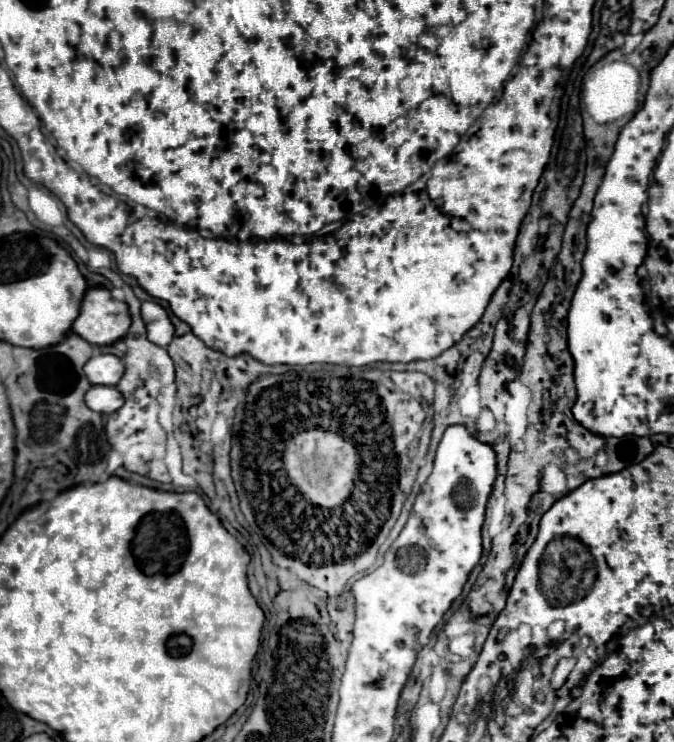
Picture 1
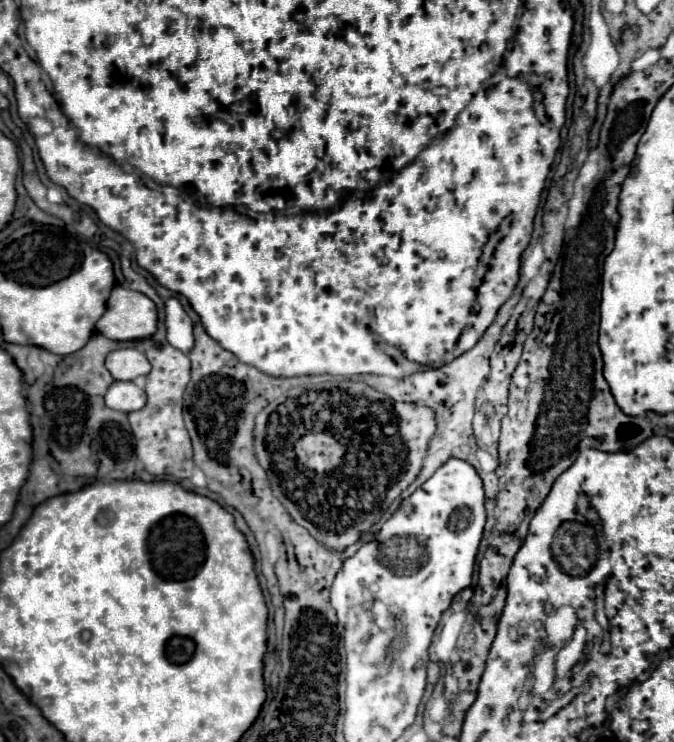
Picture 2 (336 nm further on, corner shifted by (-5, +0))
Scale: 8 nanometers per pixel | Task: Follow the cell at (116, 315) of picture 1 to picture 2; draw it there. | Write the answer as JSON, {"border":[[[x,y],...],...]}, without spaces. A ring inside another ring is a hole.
{"border":[[[116,285],[110,293],[104,315],[96,323],[96,331],[114,341],[138,341],[156,333],[158,311],[154,301],[144,293]]]}

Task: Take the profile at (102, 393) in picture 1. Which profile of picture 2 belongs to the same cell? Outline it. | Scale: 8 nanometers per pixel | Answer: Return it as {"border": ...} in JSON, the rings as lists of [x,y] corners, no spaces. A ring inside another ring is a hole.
{"border":[[[114,381],[104,399],[108,407],[122,411],[122,413],[132,413],[146,405],[144,389],[140,389],[132,381]]]}

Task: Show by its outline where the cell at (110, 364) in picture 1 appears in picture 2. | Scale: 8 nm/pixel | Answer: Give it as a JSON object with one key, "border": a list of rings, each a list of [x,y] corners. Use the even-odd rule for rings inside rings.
{"border":[[[136,347],[112,351],[106,359],[106,367],[112,373],[112,377],[118,381],[134,381],[136,377],[140,375],[146,377],[152,371],[152,365],[146,359],[146,353]]]}

